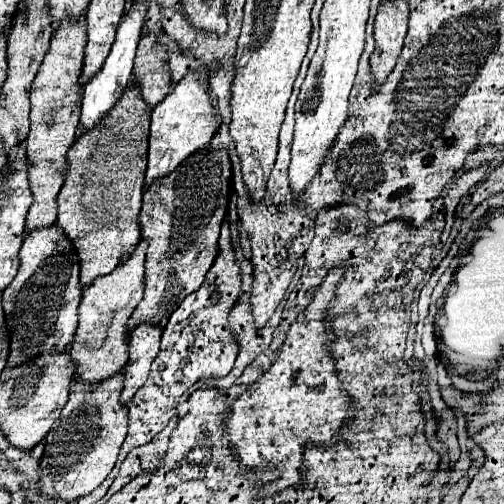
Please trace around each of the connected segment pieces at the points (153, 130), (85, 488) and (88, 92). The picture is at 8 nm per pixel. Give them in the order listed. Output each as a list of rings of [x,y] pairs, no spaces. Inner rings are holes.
[[[186,74],[172,92],[154,106],[150,116],[150,136],[148,136],[148,168],[144,186],[150,186],[156,178],[164,178],[192,156],[196,150],[202,150],[214,136],[220,124],[218,112],[210,102],[208,92],[198,84],[198,74]]]
[[[116,374],[94,388],[86,388],[80,382],[70,386],[70,398],[62,408],[58,422],[48,432],[40,458],[38,492],[42,496],[72,502],[96,490],[110,474],[128,430],[128,410],[118,402],[120,390],[122,374]]]
[[[134,2],[130,6],[130,10],[122,16],[118,32],[116,32],[116,40],[112,44],[112,50],[102,66],[102,70],[96,74],[96,78],[92,78],[86,86],[84,86],[84,94],[82,94],[82,110],[80,110],[80,130],[88,132],[94,130],[112,110],[112,104],[116,104],[120,100],[120,96],[124,94],[124,88],[130,82],[132,76],[132,60],[134,60],[134,52],[138,46],[138,40],[142,36],[142,22],[144,22],[144,14],[146,14],[146,4],[142,2]]]

